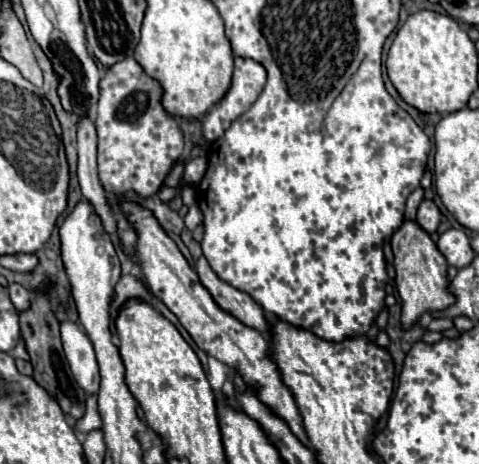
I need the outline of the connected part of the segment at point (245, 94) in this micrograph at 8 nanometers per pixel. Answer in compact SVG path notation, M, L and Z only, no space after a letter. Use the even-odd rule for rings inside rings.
M234 57L234 75L226 95L202 119L204 139L212 143L222 137L232 119L236 119L236 115L242 115L256 101L256 95L260 95L264 83L266 71L260 63L254 59Z

